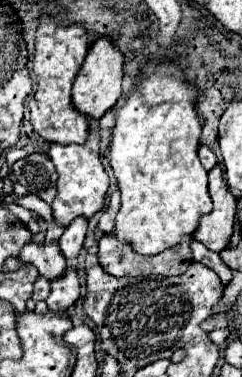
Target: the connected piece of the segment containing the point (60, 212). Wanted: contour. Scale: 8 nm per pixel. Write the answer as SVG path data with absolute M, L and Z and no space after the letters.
M89 117L89 137L85 143L81 145L59 145L59 143L51 143L47 155L51 157L55 169L57 169L57 197L51 203L53 209L53 217L57 219L59 225L67 225L71 223L71 219L83 215L83 217L93 217L101 207L103 207L103 199L105 193L109 189L109 177L107 171L101 165L101 155L99 155L99 119L91 119Z

